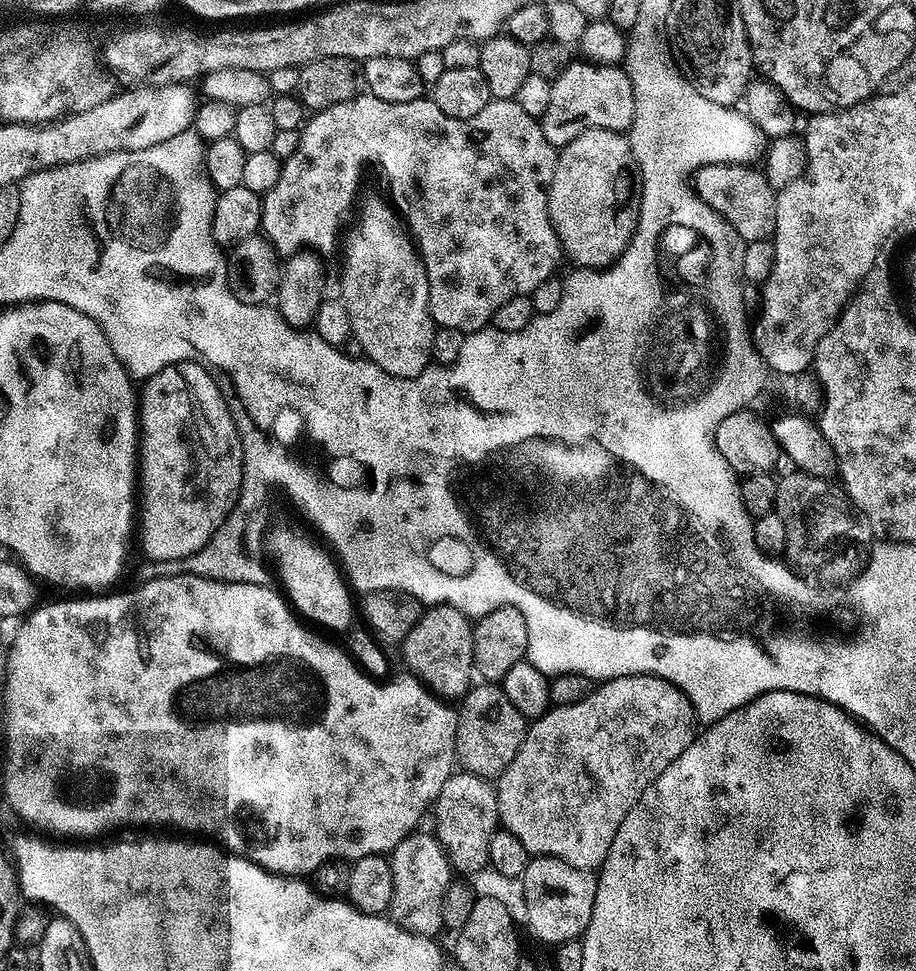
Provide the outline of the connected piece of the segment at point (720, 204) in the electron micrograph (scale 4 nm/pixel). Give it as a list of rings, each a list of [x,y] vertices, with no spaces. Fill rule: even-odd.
[[[704,164],[691,177],[700,201],[710,206],[744,241],[769,239],[776,225],[776,193],[759,167],[746,164]]]

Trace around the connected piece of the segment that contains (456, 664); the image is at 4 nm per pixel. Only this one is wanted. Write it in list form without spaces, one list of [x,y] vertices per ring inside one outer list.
[[[433,604],[425,607],[417,624],[402,641],[404,664],[408,667],[405,669],[440,697],[463,698],[474,684],[473,627],[470,617],[454,606]]]

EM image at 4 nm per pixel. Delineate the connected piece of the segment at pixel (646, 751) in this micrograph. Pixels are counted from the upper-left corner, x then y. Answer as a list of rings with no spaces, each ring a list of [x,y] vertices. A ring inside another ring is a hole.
[[[657,676],[605,680],[578,702],[549,707],[527,725],[514,762],[495,781],[503,831],[514,834],[529,857],[552,856],[575,868],[599,869],[610,842],[614,842],[614,834],[618,834],[618,826],[634,810],[634,802],[690,746],[697,724],[688,699],[673,684]]]

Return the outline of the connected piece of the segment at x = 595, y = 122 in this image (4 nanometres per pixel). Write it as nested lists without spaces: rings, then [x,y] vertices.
[[[583,63],[568,64],[564,73],[556,77],[552,85],[550,106],[540,120],[540,129],[546,134],[546,142],[550,142],[557,150],[565,148],[574,138],[578,138],[591,128],[627,133],[632,127],[632,119],[635,118],[634,90],[627,71],[615,64]]]

